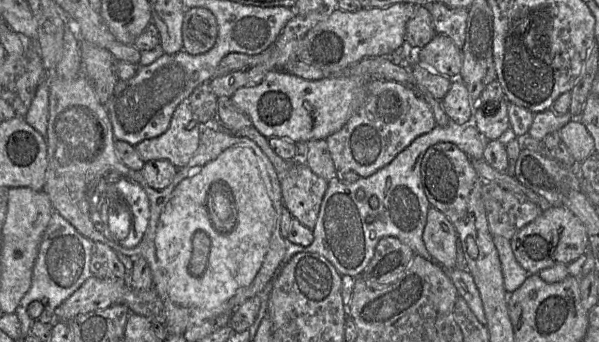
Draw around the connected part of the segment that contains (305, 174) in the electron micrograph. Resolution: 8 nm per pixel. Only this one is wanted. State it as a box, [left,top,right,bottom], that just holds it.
[280,161,328,229]

